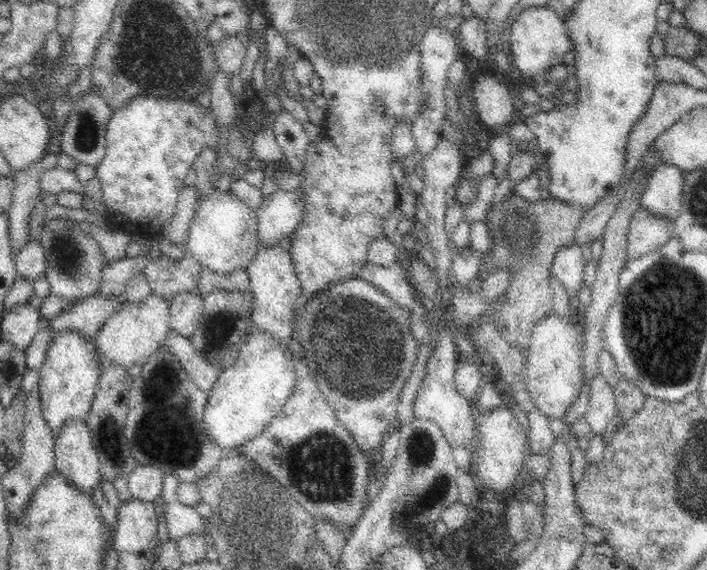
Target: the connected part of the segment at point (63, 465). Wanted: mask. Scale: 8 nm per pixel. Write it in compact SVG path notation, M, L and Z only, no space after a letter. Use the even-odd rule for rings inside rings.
M85 418L67 420L55 434L55 470L90 493L102 479L92 431Z

